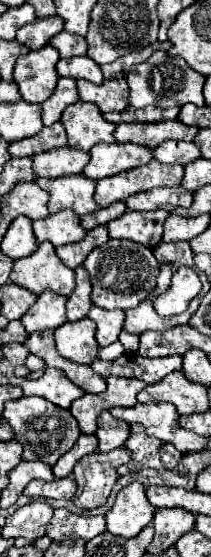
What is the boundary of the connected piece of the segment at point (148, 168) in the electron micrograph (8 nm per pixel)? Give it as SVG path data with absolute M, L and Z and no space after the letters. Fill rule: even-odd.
M154 159L148 165L100 179L94 199L100 207L108 207L110 203L126 201L140 191L148 191L154 187L178 187L182 183L182 175L184 167L162 165Z

